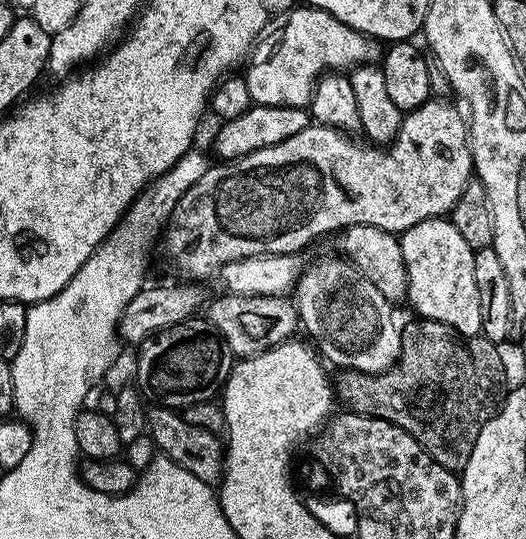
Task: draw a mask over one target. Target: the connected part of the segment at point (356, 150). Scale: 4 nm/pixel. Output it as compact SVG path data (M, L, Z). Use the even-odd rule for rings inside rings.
M429 99L426 103L422 103L422 107L405 113L396 140L387 147L371 143L359 145L356 139L353 139L347 133L340 133L337 129L331 129L325 125L309 123L306 131L298 131L298 135L290 135L290 139L282 139L282 143L278 143L274 147L254 151L237 161L213 164L206 171L206 175L202 175L202 179L198 179L198 183L194 183L194 187L190 187L190 191L186 191L186 195L182 195L182 199L178 199L178 207L174 207L174 211L170 215L168 224L162 233L162 243L164 241L165 247L168 248L169 259L188 276L185 278L200 279L196 277L208 277L211 273L212 276L219 274L225 265L241 261L247 257L265 257L266 255L278 255L279 253L299 254L301 252L299 249L306 248L311 241L316 241L319 237L334 232L335 229L343 231L350 228L351 225L369 225L370 227L378 227L387 233L399 235L426 219L451 214L454 203L458 203L462 191L474 177L472 148L468 142L468 123L465 114L461 110L460 114L448 101L436 100Z

